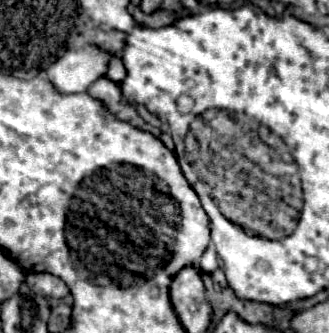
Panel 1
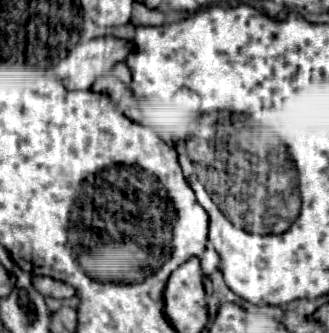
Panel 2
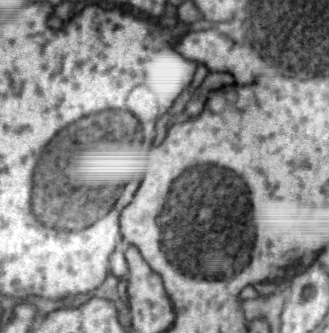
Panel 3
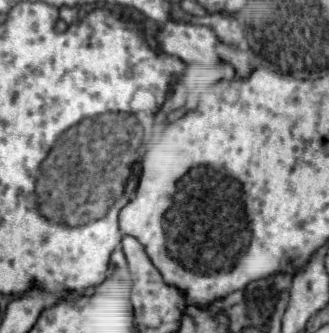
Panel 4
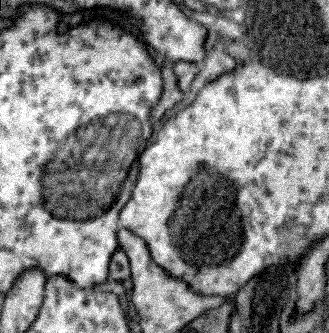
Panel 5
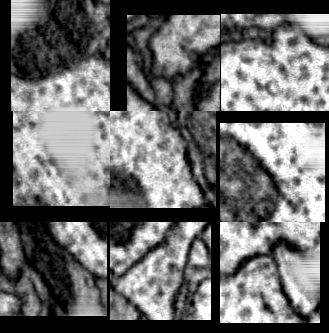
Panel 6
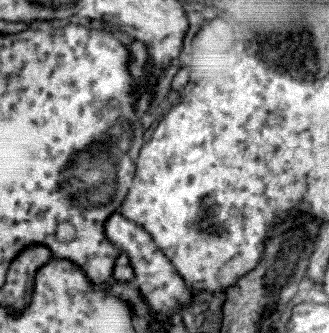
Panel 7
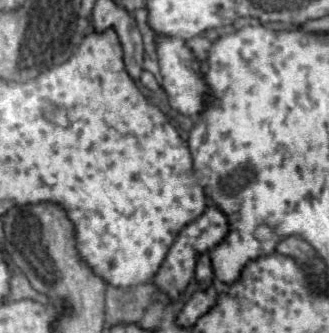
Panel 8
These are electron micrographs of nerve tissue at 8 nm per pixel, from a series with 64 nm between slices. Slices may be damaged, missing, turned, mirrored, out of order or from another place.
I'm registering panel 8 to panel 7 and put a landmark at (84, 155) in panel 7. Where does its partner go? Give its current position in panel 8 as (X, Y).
(244, 155)

